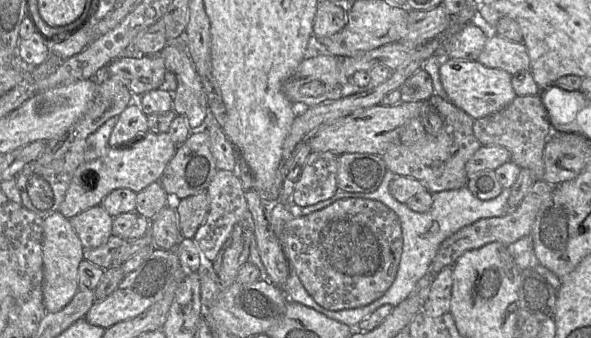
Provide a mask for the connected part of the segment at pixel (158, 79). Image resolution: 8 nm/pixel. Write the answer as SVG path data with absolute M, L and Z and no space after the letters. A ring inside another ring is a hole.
M148 54L141 58L119 57L107 64L107 75L120 80L134 96L159 88L165 77L166 68L159 54Z

